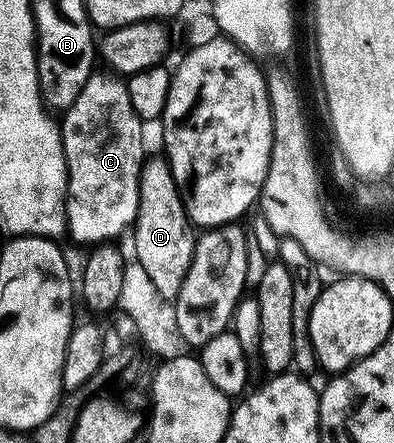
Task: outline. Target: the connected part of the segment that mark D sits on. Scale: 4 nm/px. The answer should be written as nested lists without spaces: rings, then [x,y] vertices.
[[[149,157],[144,163],[144,171],[140,173],[135,230],[134,255],[141,262],[161,297],[174,300],[186,280],[186,274],[190,272],[197,235],[192,223],[188,221],[188,214],[184,210],[184,202],[180,199],[180,190],[176,187],[172,170],[163,157]]]

